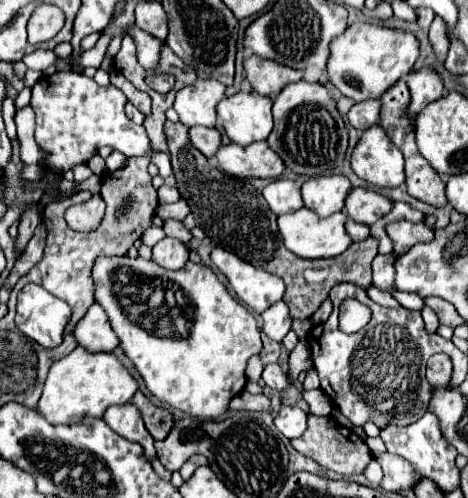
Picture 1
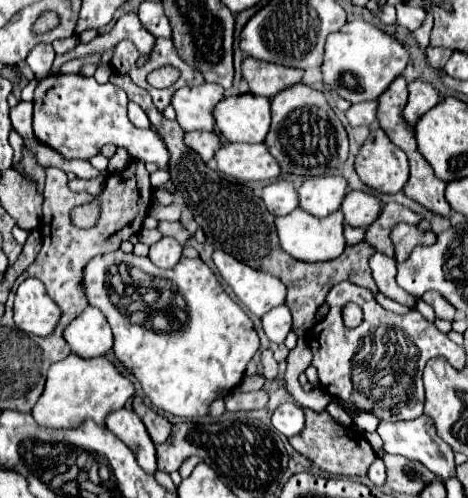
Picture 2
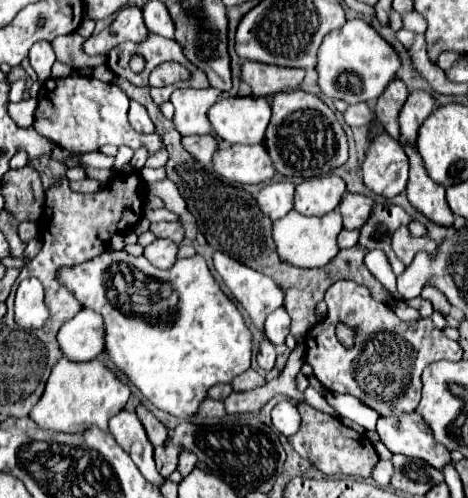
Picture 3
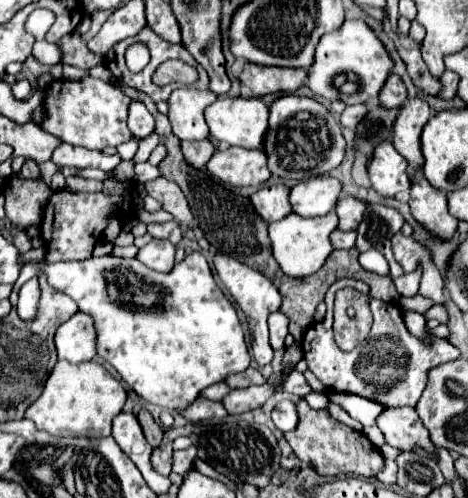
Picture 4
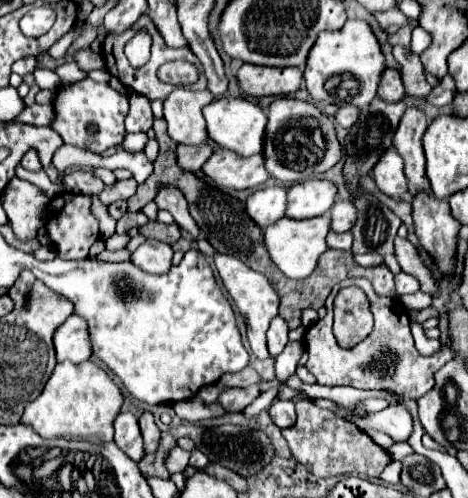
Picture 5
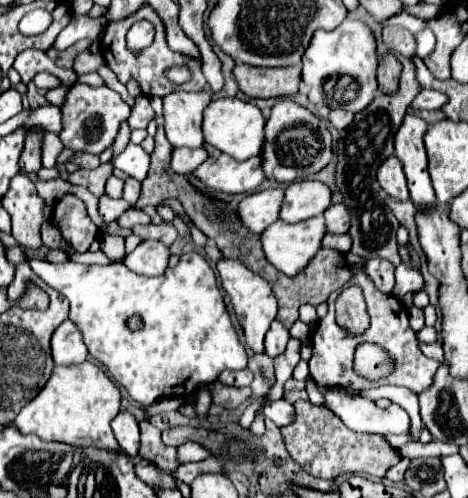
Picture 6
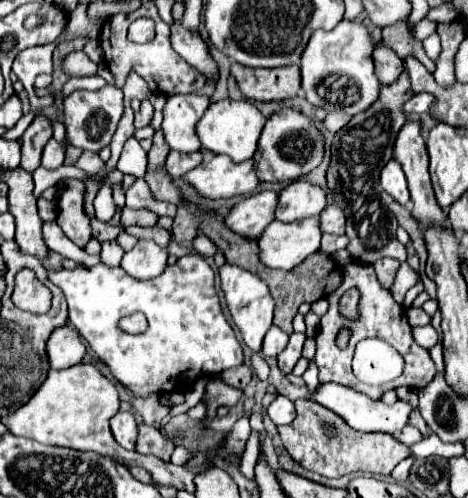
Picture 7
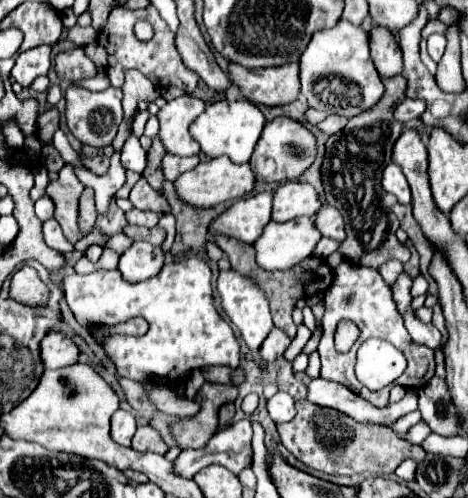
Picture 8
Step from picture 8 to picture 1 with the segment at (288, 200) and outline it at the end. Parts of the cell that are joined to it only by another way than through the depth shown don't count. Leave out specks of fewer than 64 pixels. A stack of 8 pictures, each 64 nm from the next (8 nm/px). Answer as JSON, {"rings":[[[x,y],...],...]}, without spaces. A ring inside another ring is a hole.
{"rings":[[[342,174],[308,178],[302,184],[304,206],[318,216],[330,216],[344,208],[344,198],[348,196],[350,180]]]}

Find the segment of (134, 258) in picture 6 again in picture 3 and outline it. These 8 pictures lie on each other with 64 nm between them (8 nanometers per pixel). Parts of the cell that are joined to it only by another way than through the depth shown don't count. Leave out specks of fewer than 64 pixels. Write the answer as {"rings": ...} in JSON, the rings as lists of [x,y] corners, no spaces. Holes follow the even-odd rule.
{"rings":[[[154,240],[144,248],[144,258],[160,270],[168,270],[176,262],[176,252],[178,246],[172,240]]]}

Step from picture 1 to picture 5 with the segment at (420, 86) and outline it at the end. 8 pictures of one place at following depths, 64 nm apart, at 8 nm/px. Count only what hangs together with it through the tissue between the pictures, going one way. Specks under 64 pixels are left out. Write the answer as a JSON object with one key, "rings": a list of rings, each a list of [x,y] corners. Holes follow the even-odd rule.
{"rings":[[[408,108],[400,120],[394,134],[394,148],[404,160],[404,170],[408,178],[408,190],[412,196],[418,192],[432,192],[426,176],[426,156],[422,148],[422,136],[428,128],[428,118],[418,108]]]}

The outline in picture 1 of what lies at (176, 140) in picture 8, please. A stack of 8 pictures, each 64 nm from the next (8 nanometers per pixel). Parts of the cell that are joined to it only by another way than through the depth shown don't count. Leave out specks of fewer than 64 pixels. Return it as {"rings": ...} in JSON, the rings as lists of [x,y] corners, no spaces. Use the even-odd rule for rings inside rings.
{"rings":[[[198,80],[198,84],[186,86],[176,94],[174,110],[180,122],[188,128],[192,126],[216,126],[216,104],[224,98],[226,86],[216,80]]]}

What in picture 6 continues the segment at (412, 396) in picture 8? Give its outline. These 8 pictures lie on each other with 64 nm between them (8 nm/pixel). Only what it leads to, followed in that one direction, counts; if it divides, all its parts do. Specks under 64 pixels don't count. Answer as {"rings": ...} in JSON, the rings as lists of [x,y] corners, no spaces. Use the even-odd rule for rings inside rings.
{"rings":[[[342,386],[324,392],[324,406],[356,432],[404,434],[410,428],[410,416],[402,406],[390,404],[388,408],[378,408],[374,400],[350,394]]]}

